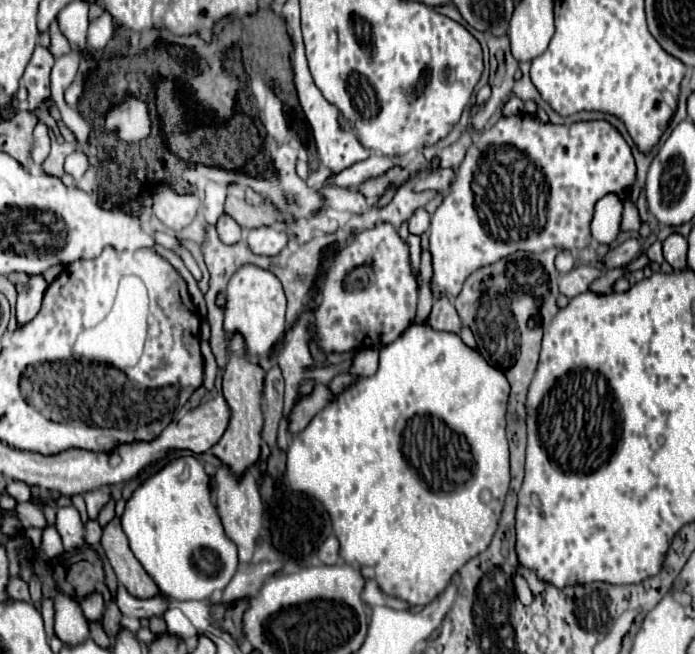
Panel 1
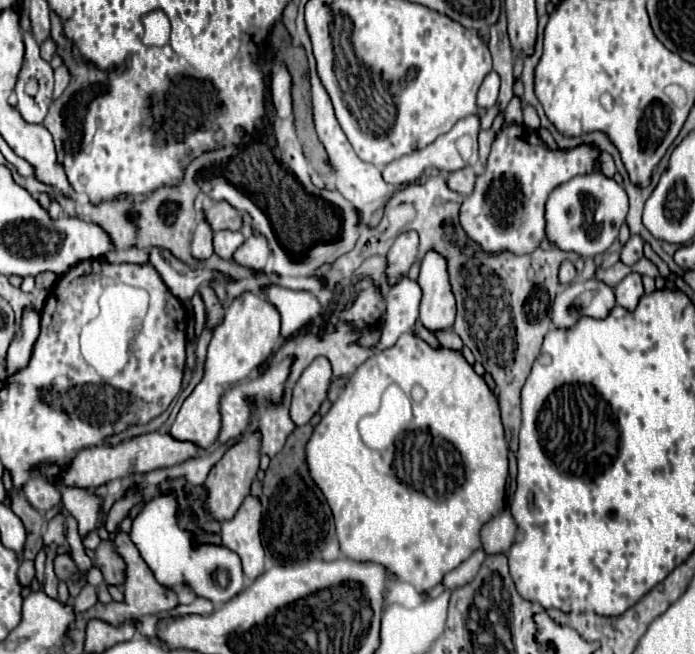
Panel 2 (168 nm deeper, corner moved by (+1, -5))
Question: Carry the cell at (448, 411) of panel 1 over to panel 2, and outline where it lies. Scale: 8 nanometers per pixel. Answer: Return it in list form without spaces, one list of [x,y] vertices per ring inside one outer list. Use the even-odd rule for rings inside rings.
[[[406,332],[398,338],[398,342],[392,346],[392,348],[386,348],[382,352],[376,352],[370,360],[366,360],[352,376],[350,376],[350,382],[346,384],[344,392],[338,396],[338,400],[332,404],[332,408],[328,410],[328,414],[322,416],[320,424],[314,428],[310,440],[306,442],[306,464],[310,468],[310,478],[314,480],[314,484],[318,484],[318,488],[322,490],[330,510],[332,510],[332,516],[334,516],[334,524],[336,524],[336,536],[338,536],[338,542],[340,542],[340,552],[350,558],[350,560],[356,560],[356,562],[362,562],[362,560],[370,560],[370,562],[376,562],[376,564],[382,564],[386,568],[386,572],[390,572],[390,576],[394,576],[396,580],[404,580],[404,582],[412,582],[416,586],[416,590],[420,594],[426,594],[430,592],[436,584],[442,582],[442,578],[458,568],[466,558],[470,558],[470,554],[478,548],[482,548],[482,540],[480,540],[480,530],[486,522],[490,522],[500,506],[502,506],[502,498],[504,498],[504,488],[506,488],[506,480],[508,480],[508,446],[506,446],[506,440],[504,440],[504,428],[502,428],[502,420],[500,420],[500,408],[498,408],[498,396],[490,390],[490,386],[486,384],[486,380],[482,376],[478,376],[474,372],[474,368],[466,362],[466,358],[462,356],[462,352],[458,350],[450,350],[450,348],[432,348],[428,342],[424,342],[418,334],[414,332]],[[390,384],[398,384],[404,394],[410,396],[410,390],[418,384],[426,390],[426,396],[422,402],[414,402],[412,404],[412,412],[414,412],[414,418],[412,418],[412,424],[410,428],[398,436],[398,440],[386,448],[386,450],[372,450],[368,448],[362,438],[360,438],[360,432],[358,432],[358,422],[368,416],[368,414],[374,414],[380,406],[380,396],[382,392],[390,386]]]

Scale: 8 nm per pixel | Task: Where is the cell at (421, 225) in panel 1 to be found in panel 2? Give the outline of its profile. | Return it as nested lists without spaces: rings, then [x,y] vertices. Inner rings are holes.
[[[410,230],[410,232],[402,232],[394,246],[390,248],[388,252],[388,278],[390,278],[390,284],[398,282],[402,274],[406,274],[412,266],[412,262],[416,260],[418,256],[418,232]]]

